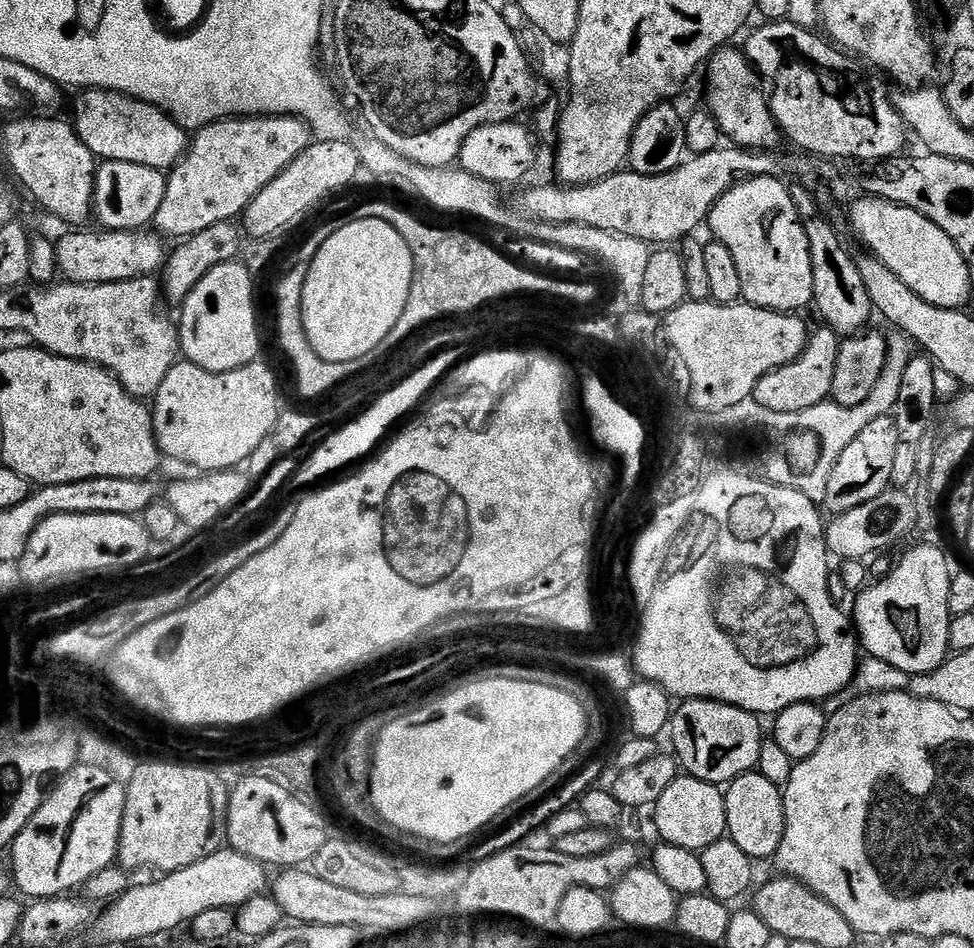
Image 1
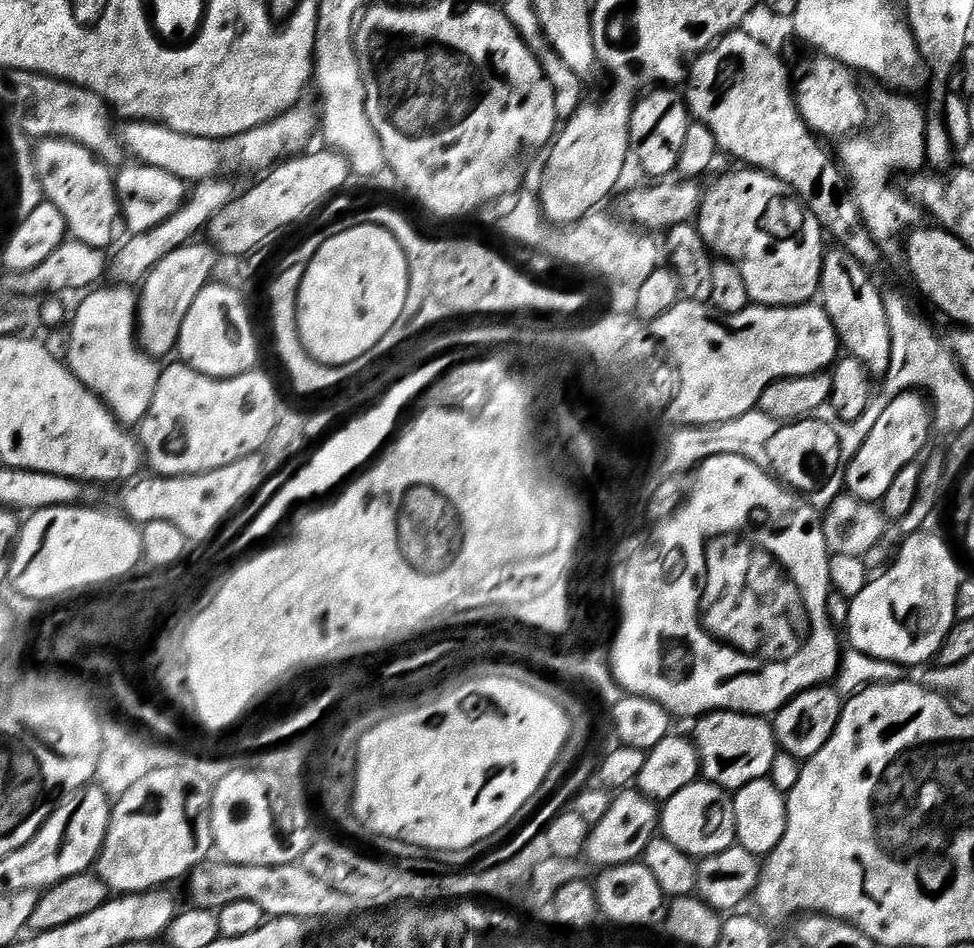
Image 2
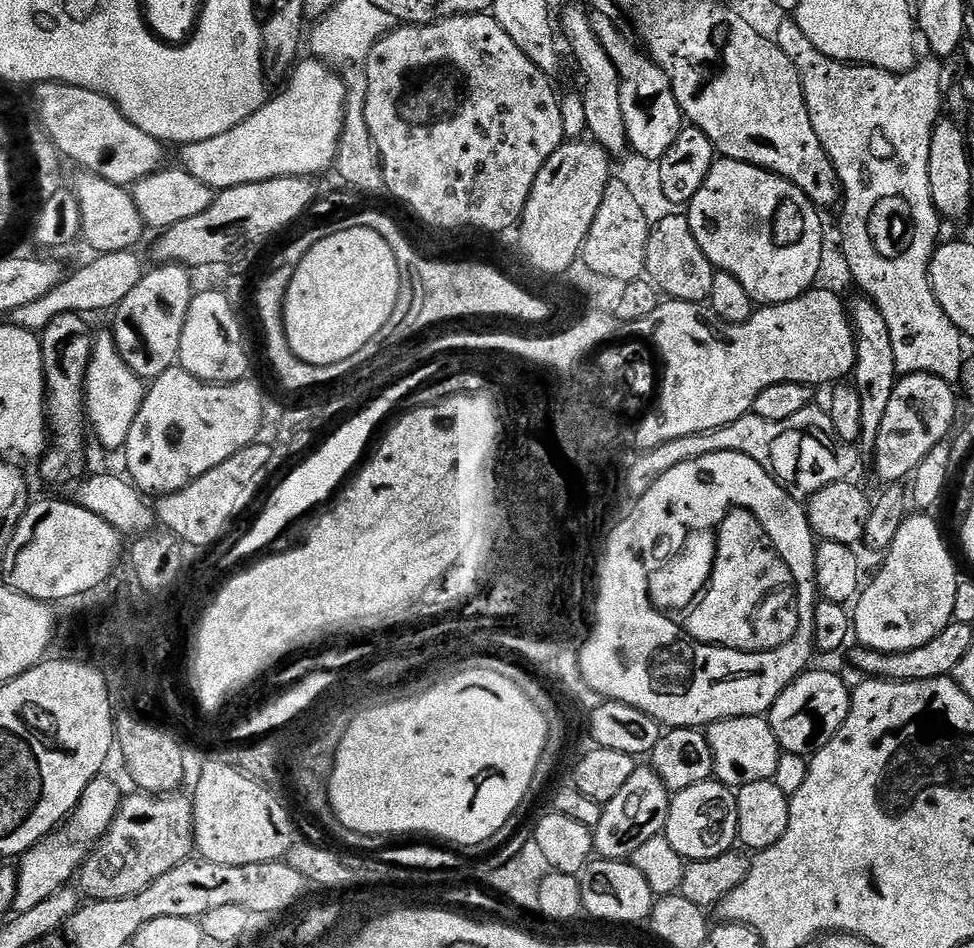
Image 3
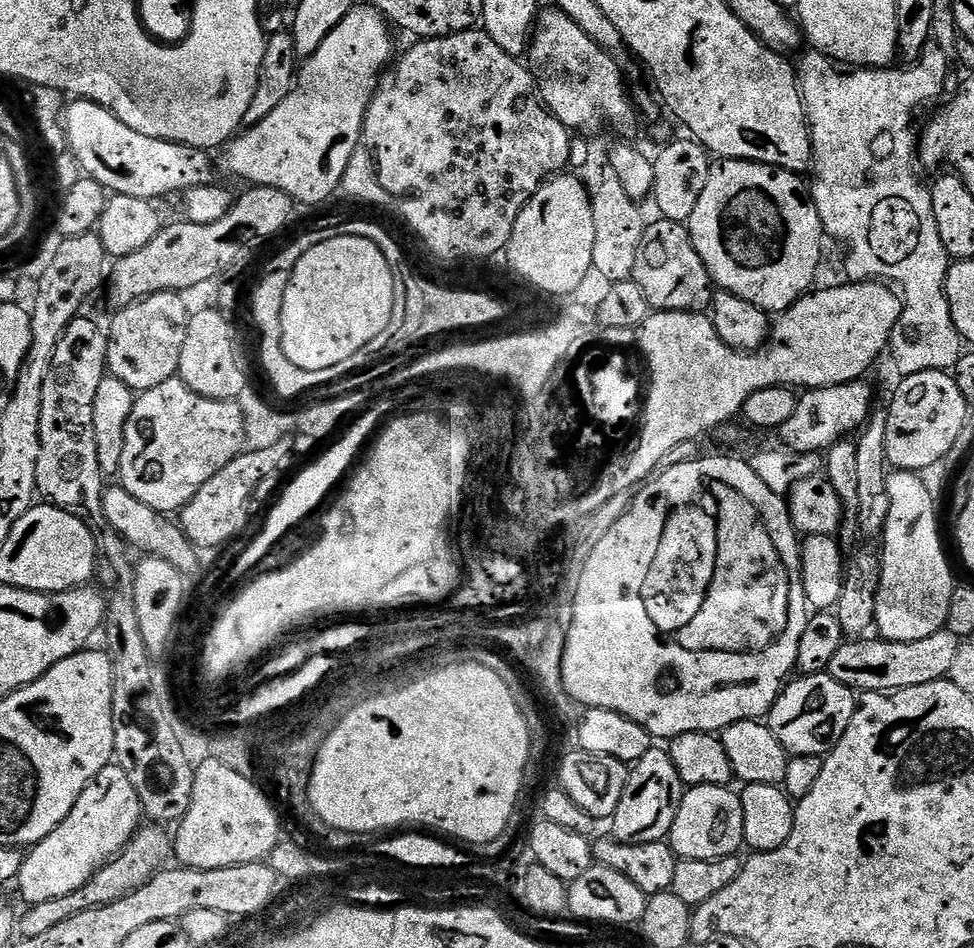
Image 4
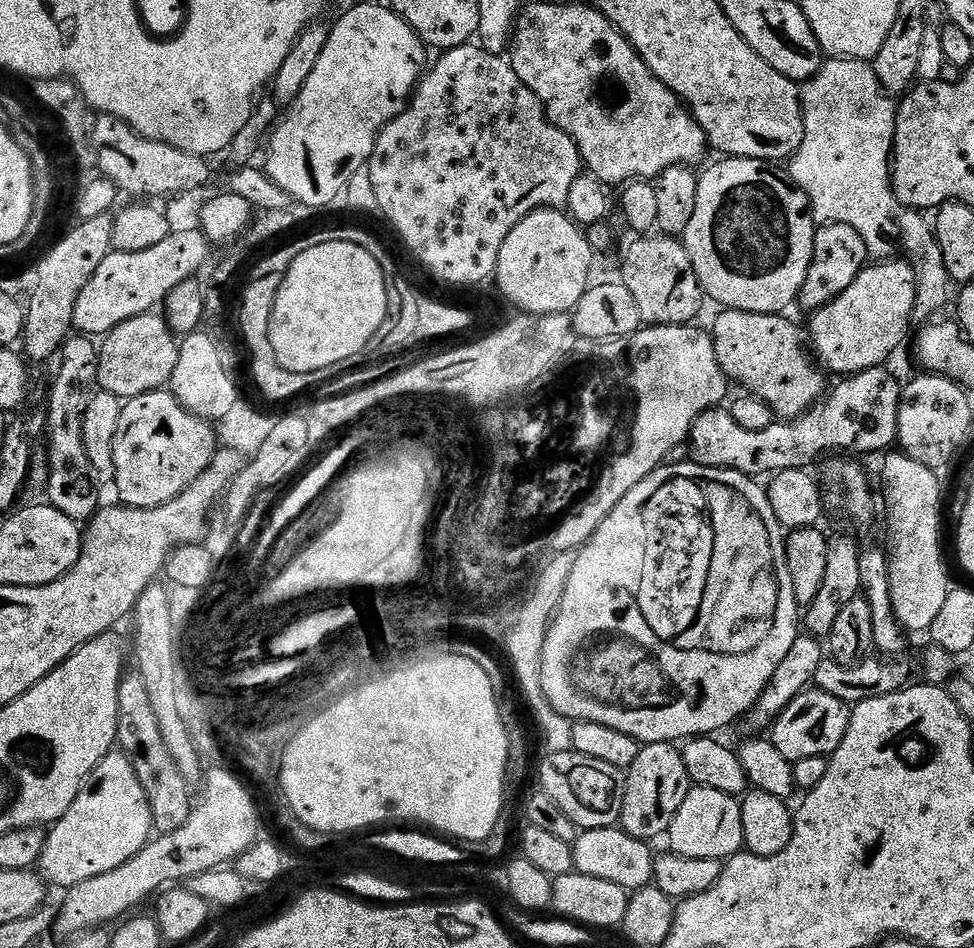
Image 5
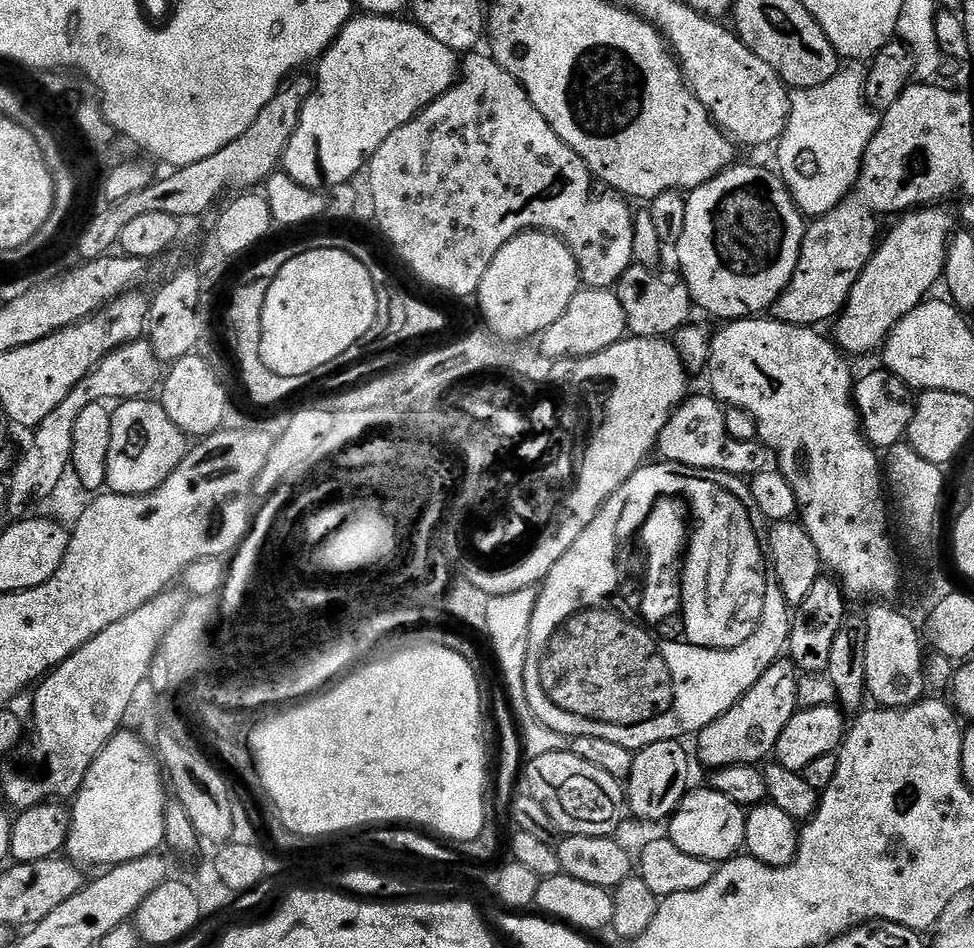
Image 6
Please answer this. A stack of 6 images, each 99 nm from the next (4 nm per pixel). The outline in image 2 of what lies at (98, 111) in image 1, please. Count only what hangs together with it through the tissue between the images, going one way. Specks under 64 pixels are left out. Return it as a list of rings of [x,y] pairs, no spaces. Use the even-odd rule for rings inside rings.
[[[300,102],[281,116],[257,128],[251,128],[240,136],[228,140],[211,140],[201,136],[182,134],[153,121],[129,121],[122,134],[123,145],[135,155],[137,161],[152,168],[166,170],[185,182],[199,182],[227,177],[228,172],[239,168],[264,168],[268,170],[277,162],[283,162],[309,147],[308,139],[318,128],[318,112]]]

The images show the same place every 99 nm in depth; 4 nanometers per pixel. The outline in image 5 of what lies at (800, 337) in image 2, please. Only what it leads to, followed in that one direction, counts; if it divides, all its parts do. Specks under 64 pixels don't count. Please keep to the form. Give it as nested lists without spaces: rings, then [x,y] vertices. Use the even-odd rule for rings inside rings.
[[[903,258],[872,262],[838,298],[811,313],[806,336],[821,369],[837,372],[837,377],[845,378],[887,365],[896,347],[903,342],[908,327],[914,324],[915,311],[915,267]],[[653,324],[651,326],[641,327],[639,332],[633,334],[636,340],[632,340],[632,368],[636,368],[636,388],[640,395],[640,420],[636,424],[636,444],[632,444],[632,452],[628,452],[628,456],[624,456],[624,460],[616,460],[616,468],[612,468],[612,472],[608,472],[608,476],[604,476],[604,484],[600,484],[600,488],[596,488],[596,496],[592,496],[591,501],[584,504],[584,507],[575,511],[575,515],[571,517],[565,524],[565,528],[560,529],[560,535],[555,541],[556,548],[562,548],[565,552],[576,552],[583,548],[591,536],[598,530],[598,526],[602,526],[602,522],[608,517],[608,512],[614,510],[614,506],[618,506],[618,502],[622,502],[622,498],[626,498],[626,494],[630,490],[634,490],[634,486],[638,486],[638,482],[642,482],[642,478],[646,478],[653,472],[655,468],[661,467],[665,463],[666,458],[680,443],[682,445],[689,439],[695,420],[699,418],[704,411],[710,411],[712,408],[719,408],[729,399],[728,388],[730,389],[730,381],[725,376],[722,366],[718,366],[718,358],[716,357],[716,348],[712,345],[711,335],[707,331],[704,332],[700,328],[696,328],[692,324]]]

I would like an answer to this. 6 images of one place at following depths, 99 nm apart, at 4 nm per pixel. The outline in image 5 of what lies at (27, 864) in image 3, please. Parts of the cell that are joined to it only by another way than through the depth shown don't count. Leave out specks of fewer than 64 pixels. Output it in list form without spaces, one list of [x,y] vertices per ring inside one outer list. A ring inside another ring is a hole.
[[[113,750],[91,773],[70,810],[49,829],[39,873],[49,885],[70,889],[124,865],[142,851],[153,832],[147,796],[128,755]]]

